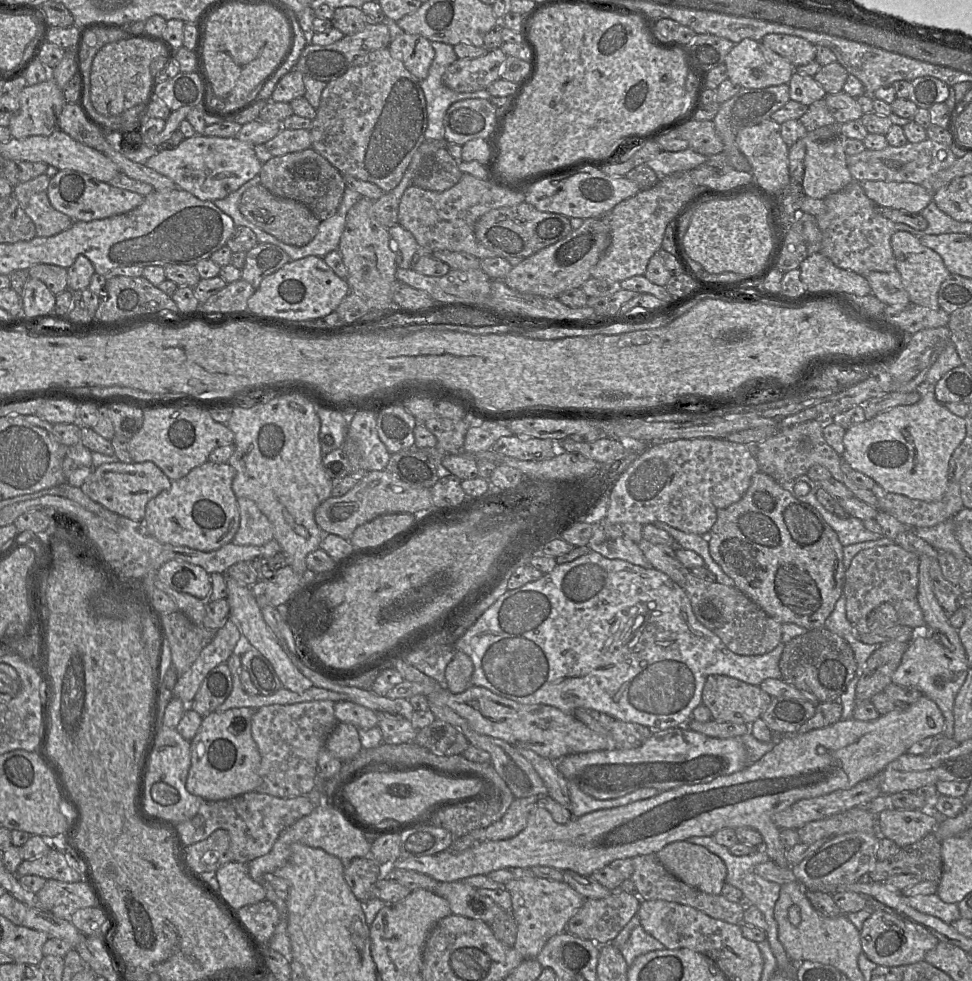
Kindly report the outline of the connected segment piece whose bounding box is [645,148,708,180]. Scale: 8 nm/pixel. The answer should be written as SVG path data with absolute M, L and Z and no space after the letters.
M691 148L681 151L661 151L645 163L657 175L658 180L680 171L689 171L703 164L707 156L695 152Z

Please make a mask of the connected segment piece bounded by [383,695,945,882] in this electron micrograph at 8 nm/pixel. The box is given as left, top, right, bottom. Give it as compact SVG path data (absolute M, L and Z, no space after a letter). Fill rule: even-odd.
M922 695L906 709L891 711L875 720L840 719L832 725L810 730L803 735L782 737L774 741L773 748L759 760L740 771L717 777L710 782L661 791L658 795L647 799L597 810L579 818L573 817L566 824L557 823L548 810L536 806L529 814L526 827L512 838L482 842L460 853L445 850L417 858L399 857L392 864L384 864L383 867L387 870L397 868L416 871L438 882L456 882L475 875L487 876L492 871L508 867L530 869L533 866L548 866L561 871L572 870L580 875L589 876L614 860L656 854L672 842L687 840L693 836L713 836L723 828L750 827L761 834L763 849L769 858L779 867L791 868L786 858L788 849L781 842L780 829L773 822L774 814L801 799L850 789L859 782L876 776L889 763L907 753L914 743L927 737L937 738L943 735L944 726L945 719L938 705Z

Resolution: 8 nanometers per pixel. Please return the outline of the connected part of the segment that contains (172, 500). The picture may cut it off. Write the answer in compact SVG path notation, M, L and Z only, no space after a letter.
M207 461L186 476L171 480L168 490L148 501L144 522L159 542L210 552L231 542L239 528L240 513L232 489L235 469L229 463Z

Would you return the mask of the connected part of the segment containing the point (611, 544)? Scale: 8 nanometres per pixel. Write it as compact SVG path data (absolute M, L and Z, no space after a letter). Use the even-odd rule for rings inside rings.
M606 518L592 524L588 547L608 559L625 560L643 568L652 567L638 544L620 530L619 524L612 524Z

